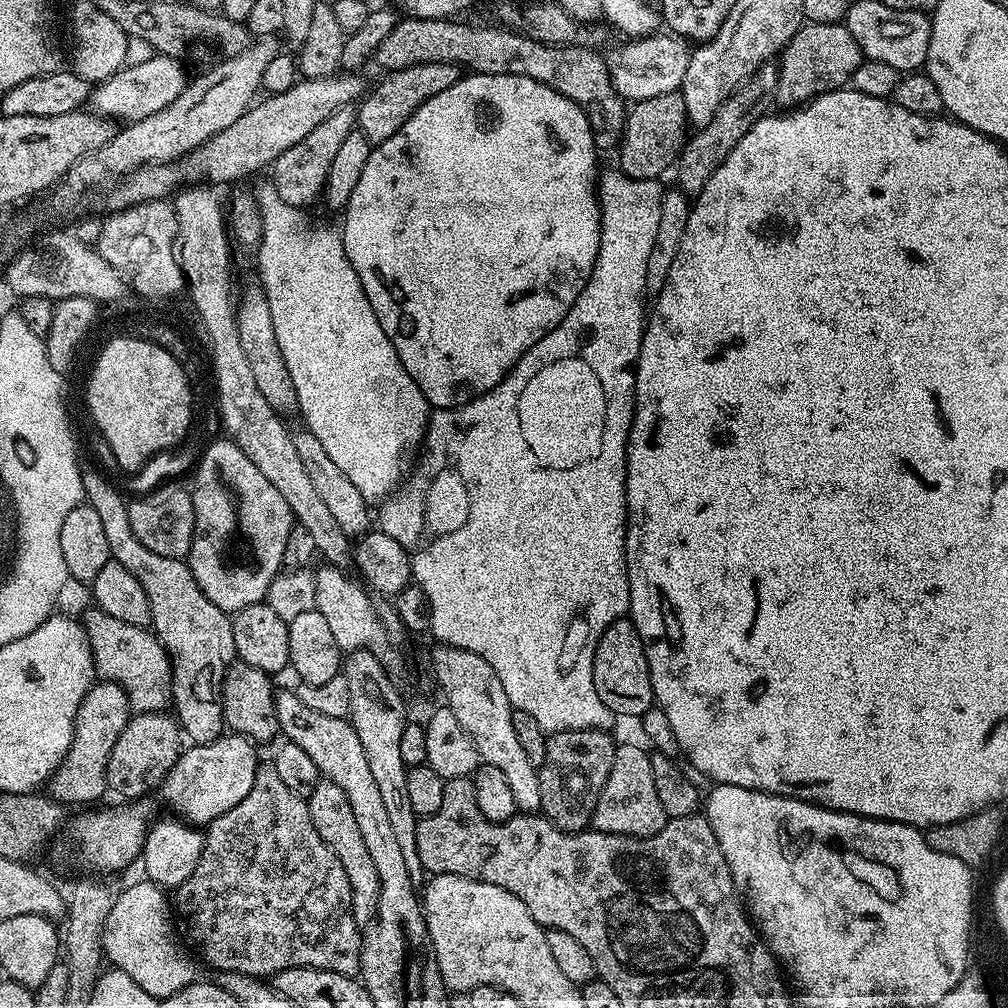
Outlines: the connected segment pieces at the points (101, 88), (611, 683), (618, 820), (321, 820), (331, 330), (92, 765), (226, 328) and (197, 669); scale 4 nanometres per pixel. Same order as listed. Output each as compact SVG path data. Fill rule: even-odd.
M153 54L150 62L129 64L121 68L109 80L101 80L93 87L90 97L91 111L98 116L106 116L108 119L117 122L131 122L150 118L150 114L158 114L158 110L162 110L162 106L170 106L170 102L174 102L174 98L178 98L178 94L182 94L182 90L189 81L189 77L184 76L184 68L185 65L181 61L175 60L173 56L161 56L159 54Z
M631 619L615 620L598 638L598 646L594 650L594 690L598 690L598 698L606 706L610 706L613 717L643 717L647 708L653 707L652 683L650 682L650 666L646 662L646 650L638 630Z
M617 743L614 762L610 766L606 786L602 786L591 827L597 832L623 836L653 836L658 834L658 830L662 830L662 826L668 824L669 819L666 810L662 810L658 789L654 787L651 755L647 751L644 753L636 744Z
M321 779L307 801L314 830L318 830L322 842L326 842L338 862L342 862L342 870L346 870L346 878L352 887L352 913L356 923L366 926L376 913L380 883L374 862L370 862L370 854L366 854L366 842L362 842L362 834L358 834L358 822L354 822L354 814L346 802L346 794L342 794L342 790L334 786L334 782Z
M264 182L260 189L255 189L254 195L260 204L264 223L260 245L254 252L256 268L260 271L259 279L262 281L266 298L270 298L270 310L274 314L274 330L278 334L278 346L282 349L282 358L286 358L286 370L290 370L290 378L296 387L296 407L299 415L304 415L304 420L308 423L305 424L307 431L312 432L314 438L318 438L318 442L322 442L322 447L326 450L326 454L330 454L330 459L336 463L338 470L342 470L342 474L346 474L346 478L350 478L350 482L358 486L362 498L369 502L383 502L401 487L406 469L409 467L408 452L415 453L421 447L430 415L428 399L422 394L422 390L418 390L414 378L406 374L390 338L386 338L386 330L382 330L374 314L374 306L370 306L370 298L366 298L366 290L362 290L362 282L358 282L358 274L354 274L354 266L350 266L350 258L346 258L343 235L337 229L335 232L332 228L319 228L316 224L307 224L304 221L305 213L282 202L282 198L278 198L278 190L271 182Z
M106 679L93 683L92 689L85 694L84 700L78 706L74 738L70 742L70 750L64 761L57 766L56 773L48 781L47 795L65 806L71 806L71 804L95 805L99 801L96 799L108 792L106 762L110 762L110 750L114 750L114 742L118 742L118 734L122 734L122 730L126 730L129 715L128 695L126 690L122 690L120 684Z
M197 184L194 188L179 191L173 199L172 205L176 212L177 239L179 246L184 249L186 258L186 270L192 276L192 286L194 286L194 296L200 307L201 316L208 324L208 330L214 338L214 348L216 348L216 368L212 372L214 381L216 380L216 392L220 395L220 416L224 419L224 428L232 443L243 450L266 474L266 482L286 498L286 504L290 506L295 523L304 527L304 532L312 536L312 544L325 556L327 563L333 568L348 570L354 564L354 544L353 541L338 526L338 522L330 514L330 509L322 503L322 498L314 490L314 485L306 475L306 468L302 466L302 460L298 458L298 450L294 450L294 442L289 428L287 429L281 417L262 398L262 393L258 391L257 384L254 383L254 373L250 371L250 362L247 361L246 354L243 353L242 342L239 341L237 318L234 303L234 292L232 296L232 274L230 272L230 246L232 247L230 236L226 227L226 214L222 212L222 204L215 187L208 184Z
M89 475L84 486L84 499L102 518L112 559L126 566L126 570L142 582L142 590L146 590L146 598L150 602L151 631L164 643L174 665L170 704L181 733L187 739L189 736L192 744L209 744L226 732L222 710L224 671L237 659L232 616L218 610L218 606L202 594L194 574L183 559L154 554L154 550L146 550L146 546L138 542L128 521L126 499L107 479L103 475Z

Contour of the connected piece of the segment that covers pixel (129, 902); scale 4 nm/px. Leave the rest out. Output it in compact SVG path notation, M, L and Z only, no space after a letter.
M141 881L128 888L126 886L115 900L114 907L104 923L101 949L105 959L107 961L109 959L117 967L115 968L117 971L120 971L127 979L137 982L144 992L161 1000L193 983L196 976L194 976L194 966L176 934L170 902L169 899L167 902L165 898L167 895L152 881Z

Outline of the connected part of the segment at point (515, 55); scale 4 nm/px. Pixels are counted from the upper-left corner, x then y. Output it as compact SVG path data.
M409 15L407 18L397 19L394 30L390 30L390 34L386 34L386 38L382 38L382 46L378 46L374 57L374 64L378 67L384 68L385 73L397 72L398 70L406 70L415 64L429 64L430 62L438 62L439 64L454 64L461 69L467 70L469 73L475 74L481 72L482 74L518 74L526 78L534 78L536 82L542 82L546 86L550 86L554 90L558 90L558 94L562 94L566 98L570 98L579 108L586 114L586 118L592 127L592 134L596 137L597 149L604 150L604 148L615 149L619 145L621 136L624 135L624 121L626 119L626 102L616 92L616 87L612 85L612 79L608 73L607 59L595 48L574 48L571 46L561 46L558 44L547 44L546 42L538 42L534 38L524 35L519 30L513 30L508 26L495 26L496 28L475 28L472 24L456 24L460 22L449 22L448 20L435 20L434 18L418 18L414 15Z

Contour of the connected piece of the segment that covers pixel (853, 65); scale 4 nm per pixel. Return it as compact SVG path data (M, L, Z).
M801 23L792 41L778 56L777 105L792 110L824 92L839 90L851 81L854 70L860 65L862 53L847 23L814 24Z

